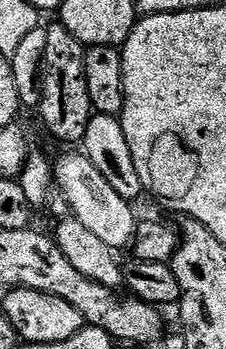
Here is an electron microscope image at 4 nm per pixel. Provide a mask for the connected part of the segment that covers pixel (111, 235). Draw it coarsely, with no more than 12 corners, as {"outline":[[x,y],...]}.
{"outline":[[82,152],[54,162],[71,217],[117,252],[138,215]]}

